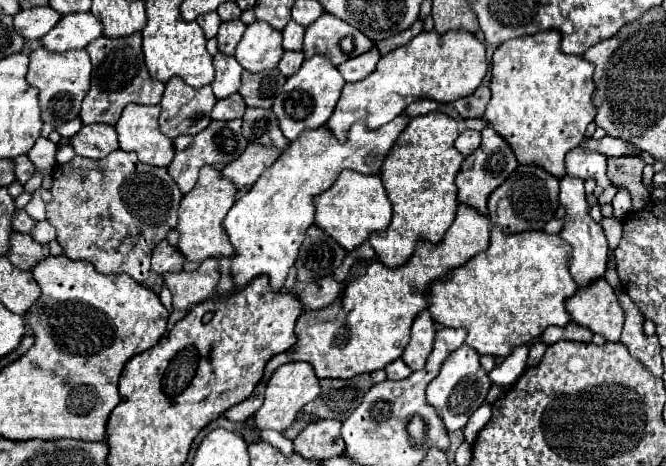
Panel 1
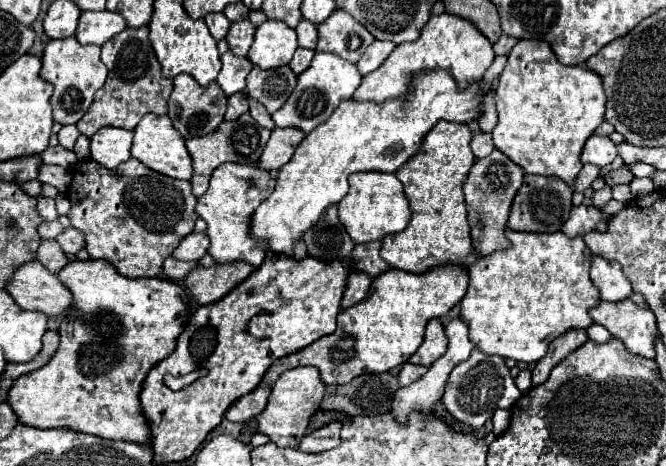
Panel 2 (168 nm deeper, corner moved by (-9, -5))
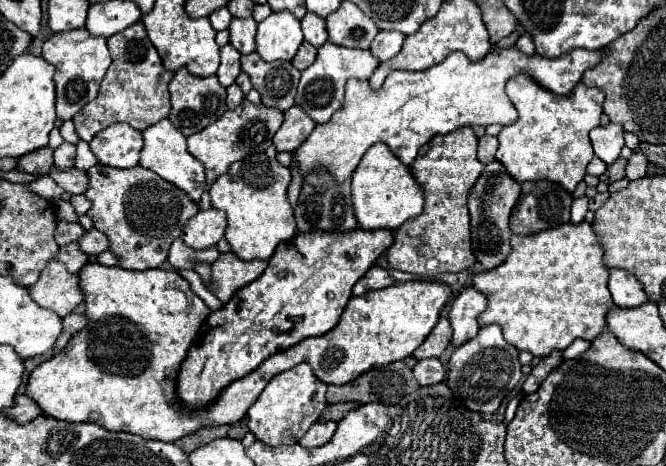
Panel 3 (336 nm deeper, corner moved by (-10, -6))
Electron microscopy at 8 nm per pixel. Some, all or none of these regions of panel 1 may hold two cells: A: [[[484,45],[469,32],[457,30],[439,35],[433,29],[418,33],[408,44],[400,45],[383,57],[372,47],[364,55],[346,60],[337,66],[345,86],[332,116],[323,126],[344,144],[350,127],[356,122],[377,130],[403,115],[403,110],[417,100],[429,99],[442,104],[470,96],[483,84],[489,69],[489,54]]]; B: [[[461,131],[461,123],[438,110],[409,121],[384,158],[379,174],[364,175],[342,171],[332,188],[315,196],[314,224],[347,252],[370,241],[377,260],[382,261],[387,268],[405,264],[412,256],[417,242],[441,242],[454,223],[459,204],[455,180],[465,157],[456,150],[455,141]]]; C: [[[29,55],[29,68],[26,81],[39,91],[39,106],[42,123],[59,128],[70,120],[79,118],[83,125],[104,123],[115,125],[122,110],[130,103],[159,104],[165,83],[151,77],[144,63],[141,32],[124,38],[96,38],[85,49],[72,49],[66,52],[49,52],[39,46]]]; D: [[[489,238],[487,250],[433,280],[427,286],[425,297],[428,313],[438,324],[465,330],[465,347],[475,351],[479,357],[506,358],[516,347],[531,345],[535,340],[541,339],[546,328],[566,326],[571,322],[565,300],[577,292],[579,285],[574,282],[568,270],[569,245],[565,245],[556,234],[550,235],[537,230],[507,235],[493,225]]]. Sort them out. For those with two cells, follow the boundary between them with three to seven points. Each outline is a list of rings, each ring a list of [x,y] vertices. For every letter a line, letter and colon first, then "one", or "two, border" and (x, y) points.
A: two, border (381, 57), (377, 61), (375, 68), (366, 77), (345, 83)
B: two, border (379, 174), (392, 212), (389, 224), (383, 230), (374, 230), (369, 235), (369, 240)
C: two, border (85, 48), (90, 60), (91, 73), (89, 89), (81, 103), (79, 117)
D: one

